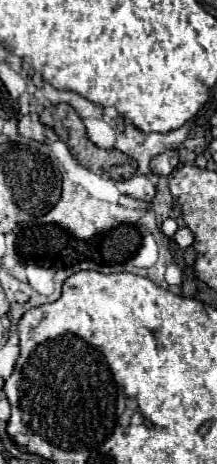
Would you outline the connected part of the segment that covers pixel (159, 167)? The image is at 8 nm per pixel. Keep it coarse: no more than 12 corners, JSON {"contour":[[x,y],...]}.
{"contour":[[163,152],[151,160],[157,176],[169,176],[179,164],[179,152]]}

